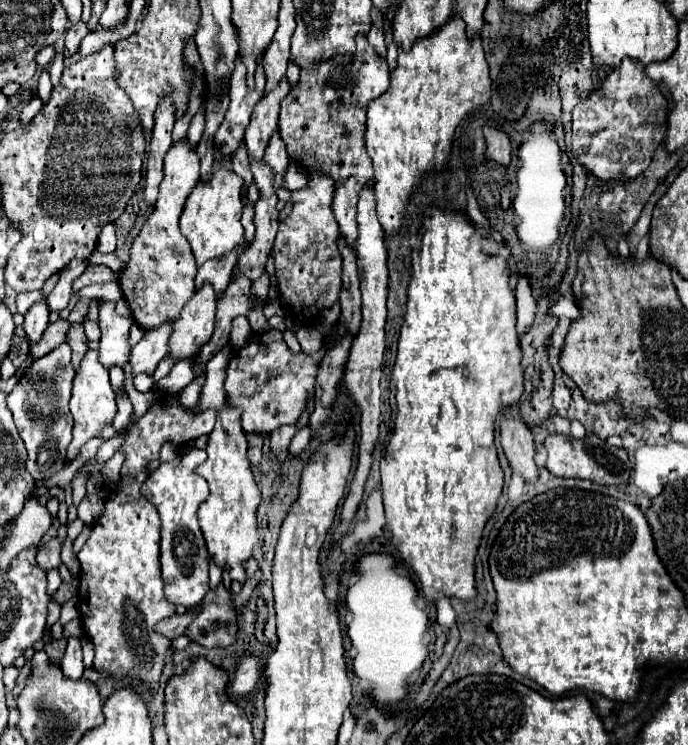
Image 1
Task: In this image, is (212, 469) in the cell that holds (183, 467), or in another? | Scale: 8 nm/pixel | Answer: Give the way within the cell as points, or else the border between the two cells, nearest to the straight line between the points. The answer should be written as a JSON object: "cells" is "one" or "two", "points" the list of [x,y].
{"cells":"two","points":[[205,449],[207,459],[204,461],[204,464],[201,464],[196,469],[196,473],[199,473],[206,479],[210,489]]}

